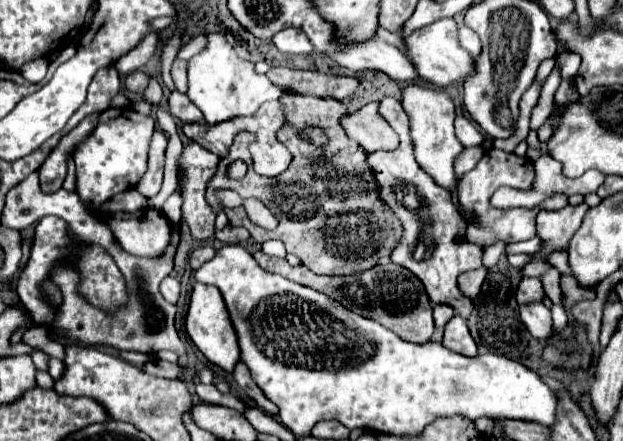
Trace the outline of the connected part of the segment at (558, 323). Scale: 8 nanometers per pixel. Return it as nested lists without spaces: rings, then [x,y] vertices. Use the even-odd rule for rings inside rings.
[[[553,304],[551,307],[551,316],[553,321],[553,329],[561,332],[567,324],[567,315],[562,305]]]

